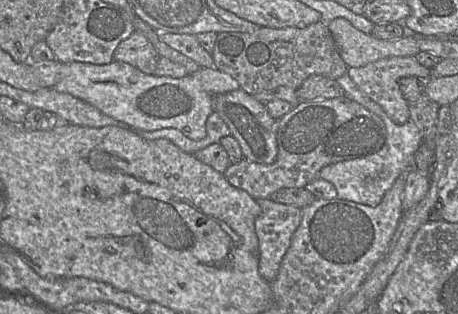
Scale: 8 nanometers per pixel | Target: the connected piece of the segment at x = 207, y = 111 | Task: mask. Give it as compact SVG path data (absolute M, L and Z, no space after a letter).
M113 60L109 64L92 64L85 62L70 62L62 65L62 78L53 87L58 92L68 93L79 98L102 113L128 125L127 129L153 131L161 128L175 128L180 130L191 140L202 140L206 132L207 118L212 114L212 98L240 89L239 83L230 75L216 68L199 68L182 78L148 75L134 66Z

